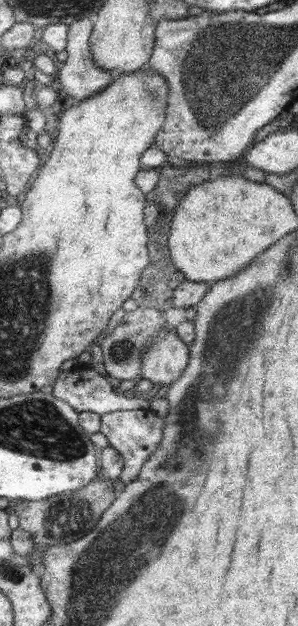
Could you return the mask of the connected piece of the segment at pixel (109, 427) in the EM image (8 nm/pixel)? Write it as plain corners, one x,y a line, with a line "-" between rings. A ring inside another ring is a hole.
140,407
131,411
118,411
101,416
100,432
107,437
108,445
113,446
115,451
118,451
125,459
120,478
125,485
131,484
139,476
149,456
159,448
159,444
163,440
163,428
165,428
165,419
148,407

